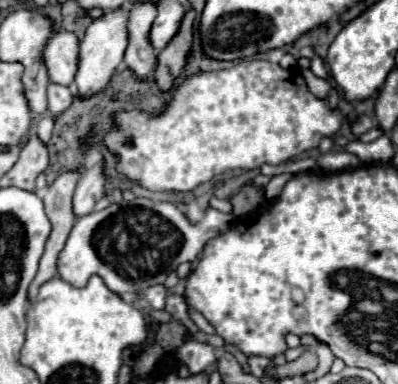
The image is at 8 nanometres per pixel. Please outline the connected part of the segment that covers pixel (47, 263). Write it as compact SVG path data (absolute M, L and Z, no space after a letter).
M65 172L61 174L47 190L45 196L45 214L51 220L51 234L47 238L43 256L39 260L39 270L37 276L33 278L29 292L27 292L27 300L31 302L37 296L37 290L41 284L45 284L47 280L51 280L57 274L57 256L63 250L69 230L73 228L75 222L75 214L73 214L73 190L77 184L79 172Z

